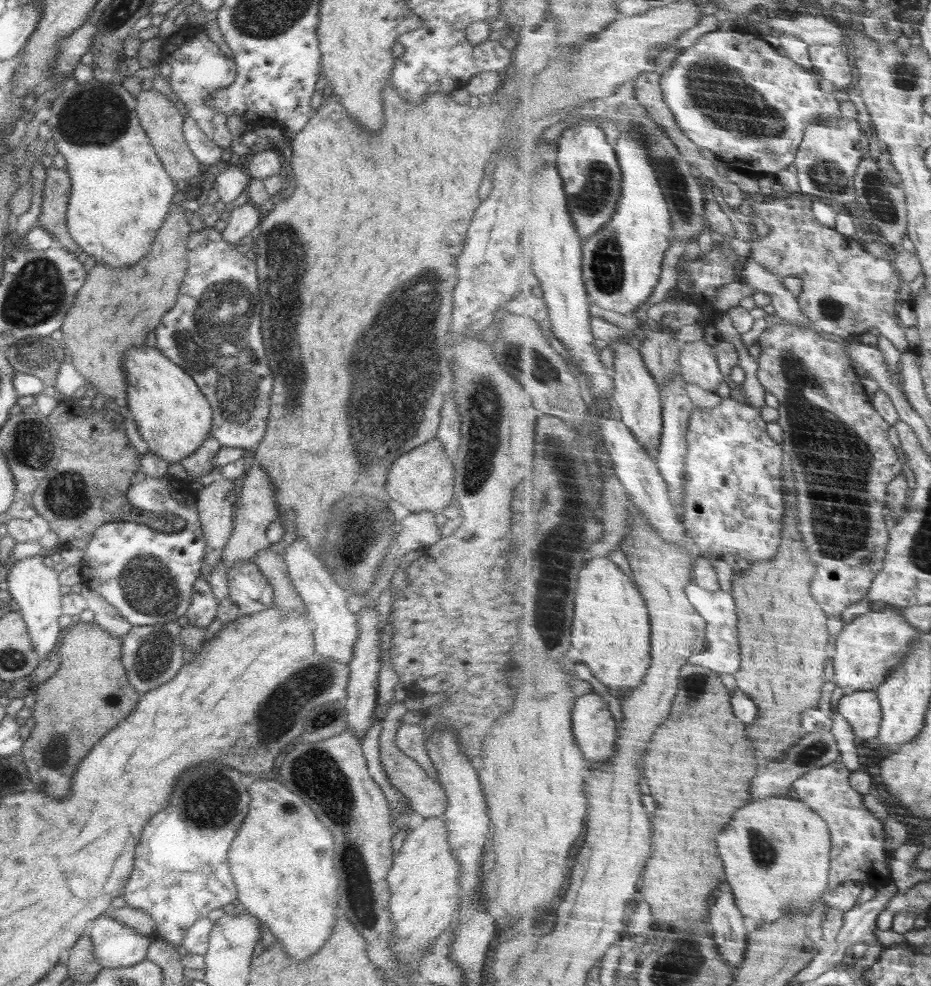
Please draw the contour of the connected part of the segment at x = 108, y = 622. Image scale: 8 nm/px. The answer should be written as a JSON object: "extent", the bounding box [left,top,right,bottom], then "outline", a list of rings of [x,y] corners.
{"extent":[80,584,132,640],"outline":[[[84,584],[80,594],[85,598],[87,607],[93,612],[96,623],[120,640],[126,636],[126,633],[132,628],[132,624],[124,620],[121,614],[103,596]]]}

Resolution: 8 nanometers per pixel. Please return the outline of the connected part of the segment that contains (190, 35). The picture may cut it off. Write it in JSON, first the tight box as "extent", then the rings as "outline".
{"extent":[160,30,237,149],"outline":[[[182,30],[174,36],[170,35],[166,46],[163,46],[160,62],[171,66],[171,75],[168,78],[171,88],[185,104],[189,115],[196,121],[200,130],[224,149],[232,144],[234,137],[226,125],[227,116],[216,112],[209,101],[214,91],[230,86],[235,81],[237,64],[226,57],[205,32],[201,34],[198,32],[200,30],[188,30],[188,32]]]}

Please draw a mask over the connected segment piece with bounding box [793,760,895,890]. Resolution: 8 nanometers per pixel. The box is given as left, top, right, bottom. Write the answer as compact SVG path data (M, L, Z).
M840 760L809 772L795 782L793 791L808 806L817 810L831 826L833 849L829 889L838 890L838 886L844 886L846 882L870 884L881 889L892 881L891 860L895 853L890 852L886 841L886 826L864 804L865 794L851 785L852 773Z

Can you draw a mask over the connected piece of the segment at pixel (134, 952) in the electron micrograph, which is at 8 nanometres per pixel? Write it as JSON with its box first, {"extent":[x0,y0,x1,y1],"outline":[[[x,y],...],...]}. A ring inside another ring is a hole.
{"extent":[89,915,151,968],"outline":[[[101,915],[96,920],[96,925],[90,930],[89,936],[93,943],[94,956],[103,968],[134,966],[147,958],[151,943],[150,937],[138,934],[132,927],[107,915]]]}

